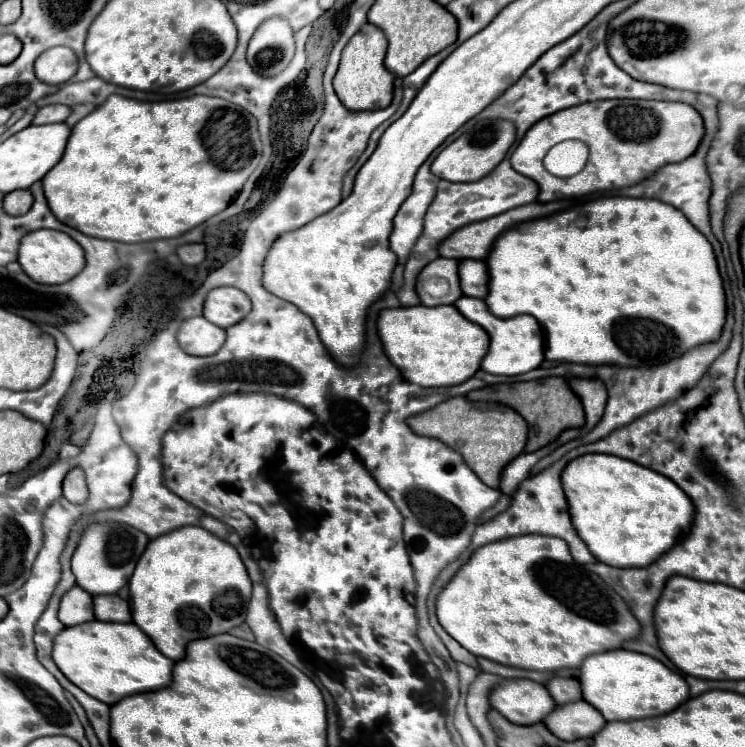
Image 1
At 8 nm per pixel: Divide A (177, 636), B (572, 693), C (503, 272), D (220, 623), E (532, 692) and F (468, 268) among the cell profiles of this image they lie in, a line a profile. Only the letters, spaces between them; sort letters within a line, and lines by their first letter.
A D
B
C
E
F

